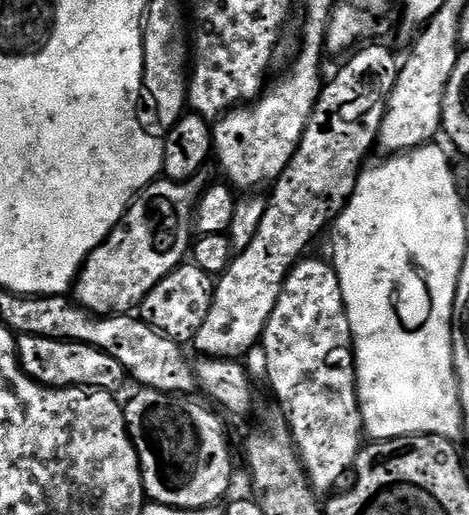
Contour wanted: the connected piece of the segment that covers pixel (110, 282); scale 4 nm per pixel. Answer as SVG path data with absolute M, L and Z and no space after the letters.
M160 178L136 196L121 222L97 247L89 253L73 285L74 299L97 316L122 316L138 309L140 302L174 268L188 259L193 247L193 217L197 203L196 185Z

